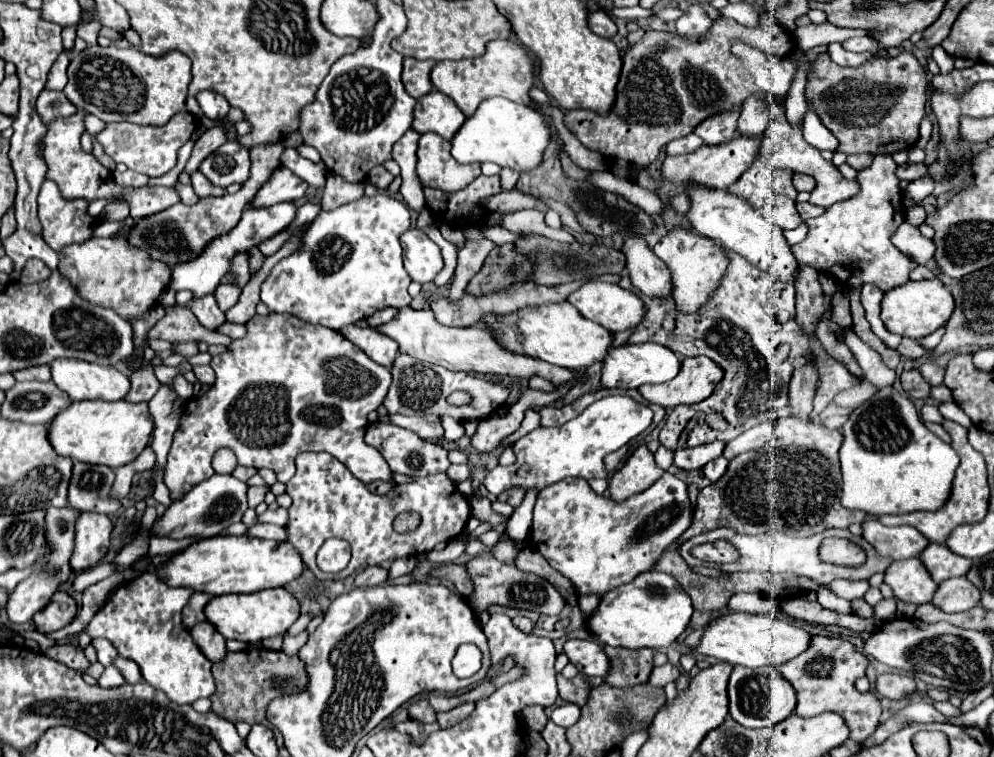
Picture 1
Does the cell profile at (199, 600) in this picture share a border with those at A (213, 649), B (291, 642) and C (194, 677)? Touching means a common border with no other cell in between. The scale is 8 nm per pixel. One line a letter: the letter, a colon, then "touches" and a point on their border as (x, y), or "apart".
A: touches (197, 624)
B: apart
C: touches (182, 615)

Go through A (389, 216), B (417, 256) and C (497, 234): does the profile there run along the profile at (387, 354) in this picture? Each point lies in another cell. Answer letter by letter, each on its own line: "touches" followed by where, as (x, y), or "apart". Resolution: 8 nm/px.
A: touches (345, 325)
B: apart
C: apart

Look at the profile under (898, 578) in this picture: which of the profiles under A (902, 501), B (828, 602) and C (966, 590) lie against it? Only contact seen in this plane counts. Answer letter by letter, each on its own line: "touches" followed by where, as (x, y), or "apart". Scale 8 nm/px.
A: apart
B: apart
C: touches (934, 593)

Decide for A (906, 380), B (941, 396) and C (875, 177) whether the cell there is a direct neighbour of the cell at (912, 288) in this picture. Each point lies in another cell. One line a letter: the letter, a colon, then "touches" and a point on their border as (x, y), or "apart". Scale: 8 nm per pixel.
A: apart
B: apart
C: touches (897, 286)

